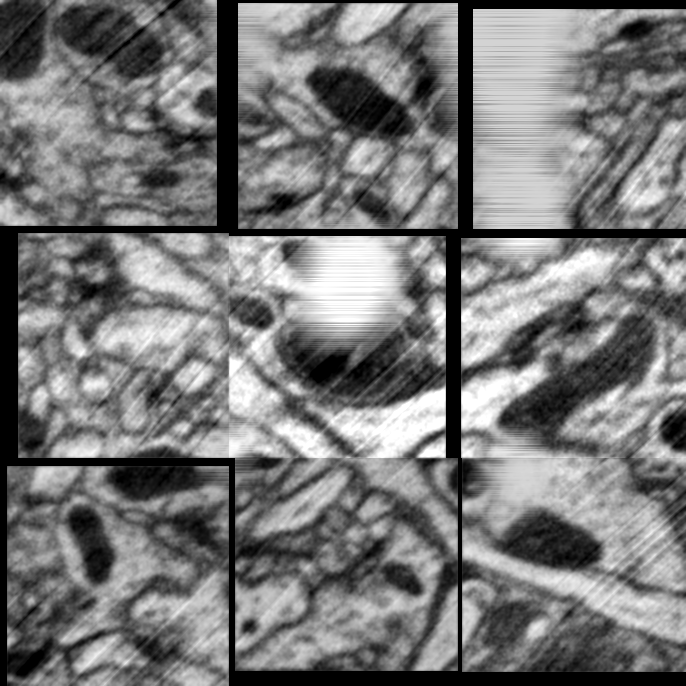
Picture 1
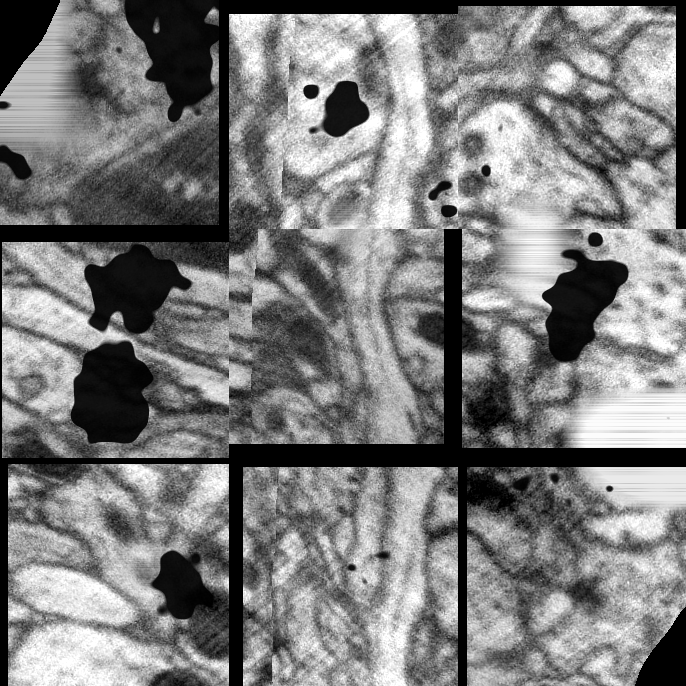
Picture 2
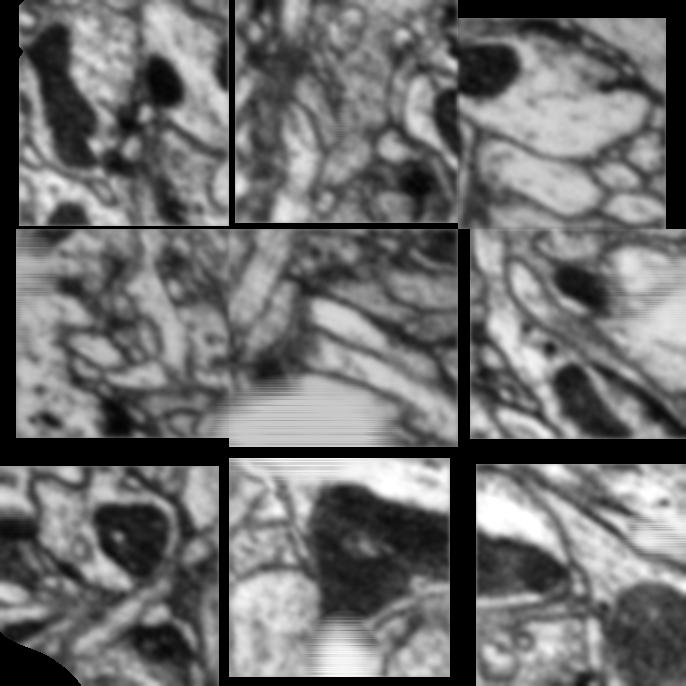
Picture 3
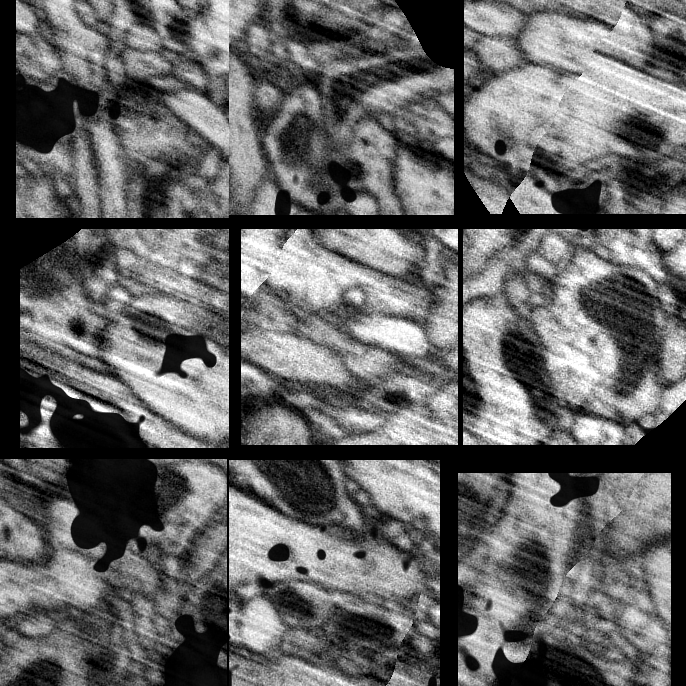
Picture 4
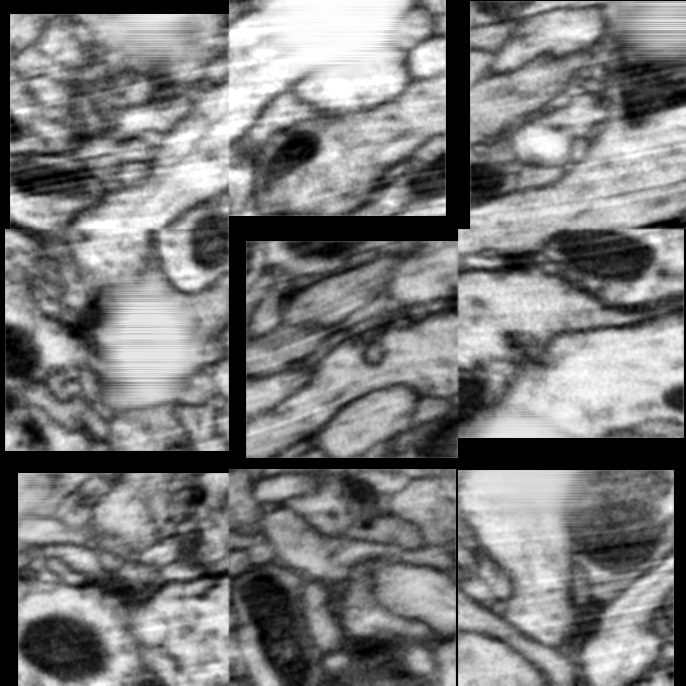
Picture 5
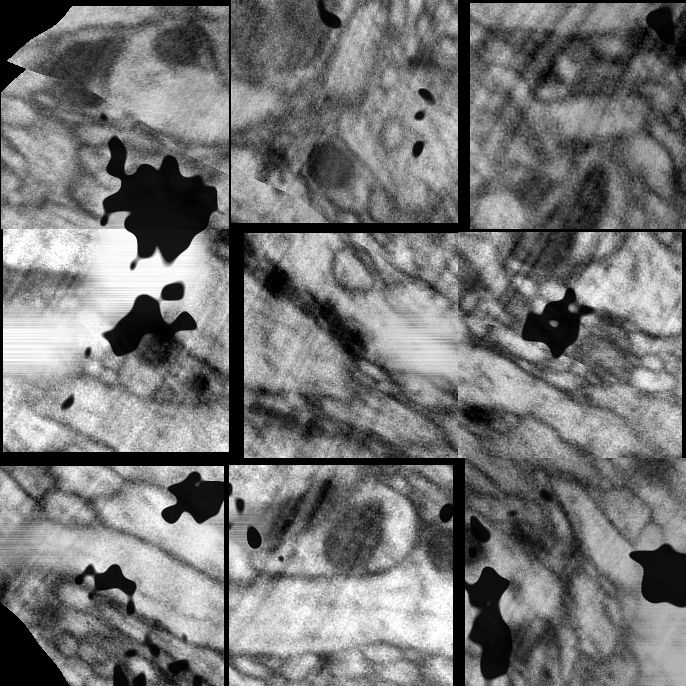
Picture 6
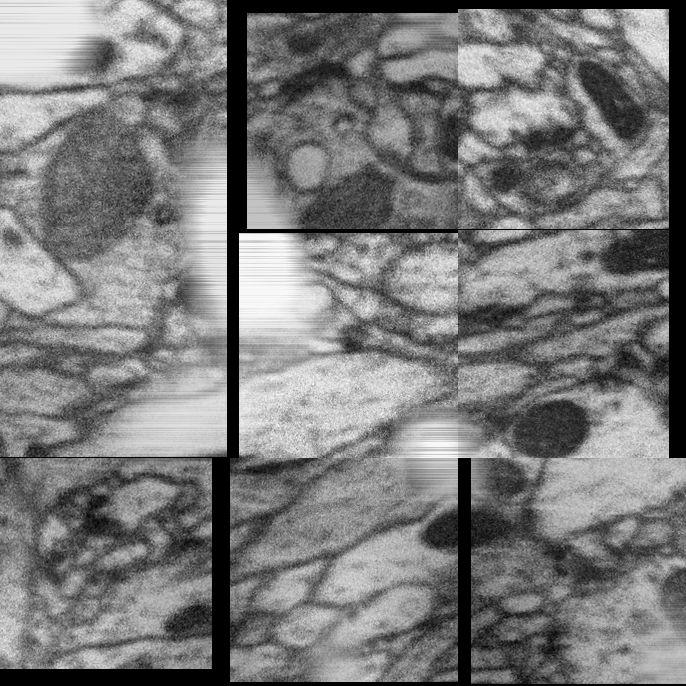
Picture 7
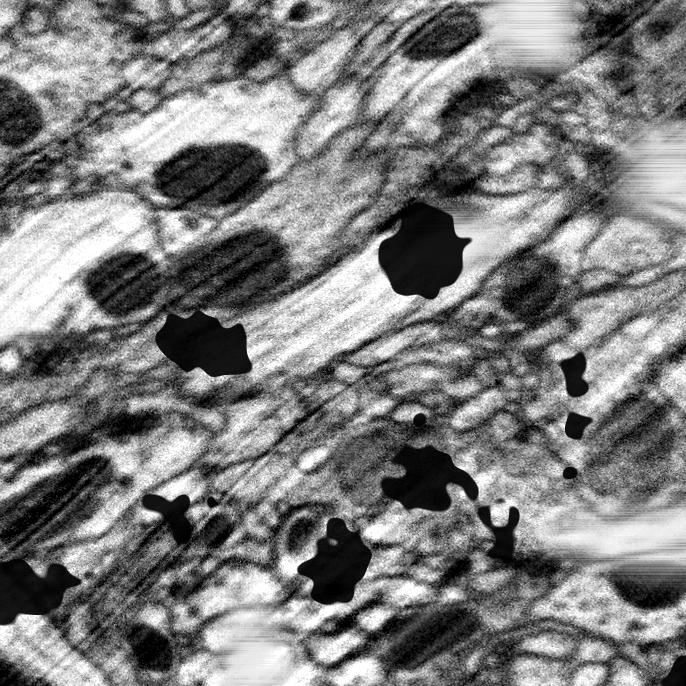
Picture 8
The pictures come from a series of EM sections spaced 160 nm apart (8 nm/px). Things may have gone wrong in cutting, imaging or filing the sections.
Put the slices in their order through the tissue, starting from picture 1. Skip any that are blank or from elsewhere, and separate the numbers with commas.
1, 2, 3, 4, 5, 6, 7, 8

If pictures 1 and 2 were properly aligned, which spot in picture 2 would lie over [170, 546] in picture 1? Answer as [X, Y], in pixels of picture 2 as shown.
[606, 362]

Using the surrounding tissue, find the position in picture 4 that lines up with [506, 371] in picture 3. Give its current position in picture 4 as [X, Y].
[373, 519]

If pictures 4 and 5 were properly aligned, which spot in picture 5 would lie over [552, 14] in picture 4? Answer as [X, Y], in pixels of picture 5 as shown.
[425, 84]

